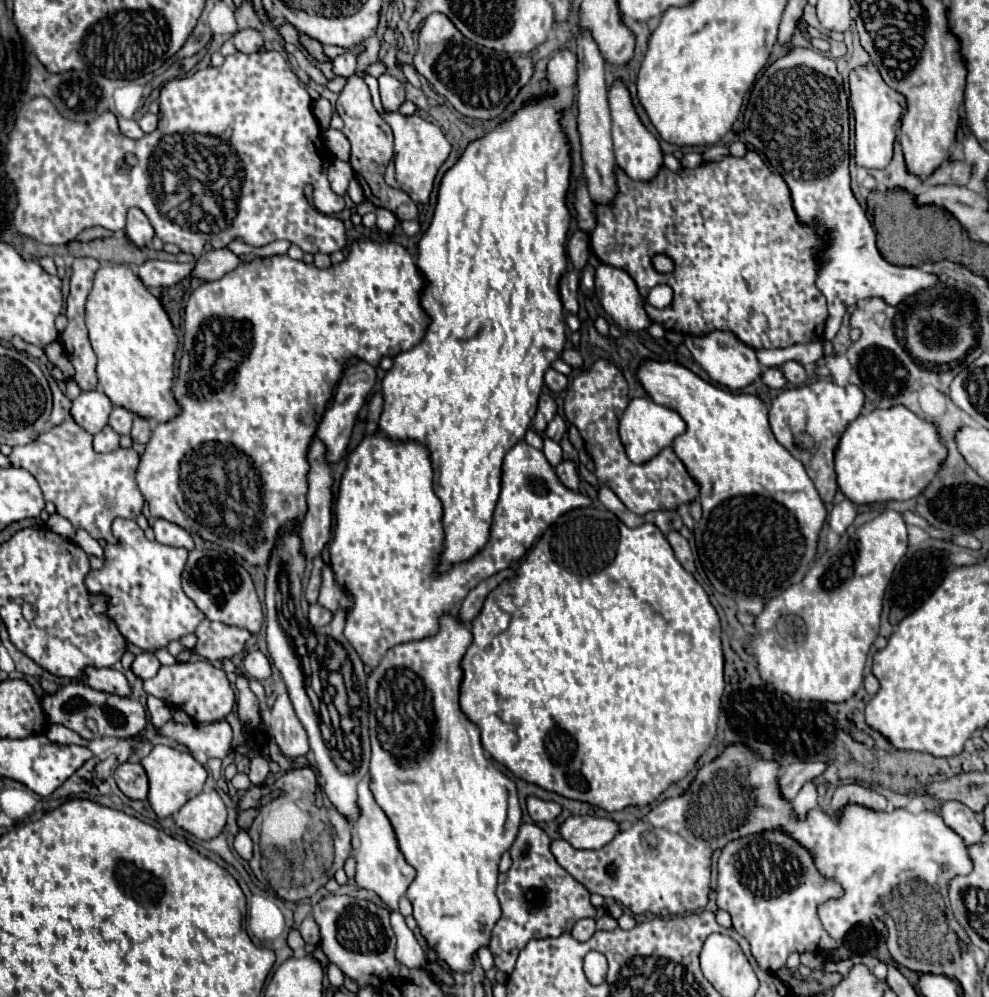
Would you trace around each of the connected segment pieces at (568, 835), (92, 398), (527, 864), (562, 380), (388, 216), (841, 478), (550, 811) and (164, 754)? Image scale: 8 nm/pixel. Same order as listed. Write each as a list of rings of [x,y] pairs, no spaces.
[[[571,816],[559,828],[559,834],[579,850],[599,850],[619,832],[619,824],[611,818]]]
[[[89,390],[89,392],[81,392],[73,400],[71,414],[75,422],[81,424],[81,428],[85,428],[91,434],[97,434],[107,424],[111,410],[113,404],[101,390]]]
[[[521,824],[509,850],[513,866],[509,872],[499,874],[497,898],[501,902],[501,918],[491,932],[489,948],[495,966],[507,974],[513,970],[517,954],[529,940],[559,938],[573,928],[571,924],[581,918],[593,918],[597,912],[589,902],[589,892],[555,862],[549,844],[549,836],[537,824]]]
[[[549,368],[549,370],[545,372],[545,384],[549,386],[549,390],[561,392],[561,390],[565,390],[565,386],[569,384],[569,378],[567,378],[565,374],[561,374],[561,372]]]
[[[377,208],[377,226],[379,226],[379,230],[383,230],[383,232],[391,232],[393,228],[395,228],[395,224],[397,224],[397,218],[389,212],[389,210],[385,210],[385,208]]]
[[[905,406],[873,410],[849,424],[835,452],[837,484],[855,504],[911,500],[919,496],[945,466],[947,446],[933,422],[919,418]]]
[[[535,796],[527,798],[527,812],[535,822],[549,822],[561,814],[561,806],[555,802],[547,802]]]
[[[153,746],[153,750],[141,760],[149,776],[149,802],[159,818],[175,814],[185,802],[197,796],[207,780],[207,770],[189,754],[171,746]]]

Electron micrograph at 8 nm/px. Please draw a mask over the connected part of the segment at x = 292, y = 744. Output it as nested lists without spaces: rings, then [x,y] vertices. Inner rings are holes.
[[[281,694],[275,700],[275,704],[267,716],[267,726],[285,756],[297,758],[297,756],[305,756],[309,752],[307,732],[305,732],[303,724],[299,722],[287,694]]]

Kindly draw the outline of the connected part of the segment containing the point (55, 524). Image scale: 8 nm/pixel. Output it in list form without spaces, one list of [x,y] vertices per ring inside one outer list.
[[[51,514],[49,520],[47,520],[47,526],[49,526],[55,534],[59,534],[61,538],[65,538],[65,540],[73,540],[73,538],[75,538],[75,528],[71,526],[71,522],[69,522],[67,518],[63,518],[63,516],[59,516],[59,514]]]

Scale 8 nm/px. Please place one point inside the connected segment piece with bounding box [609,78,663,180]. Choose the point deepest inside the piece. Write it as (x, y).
(637, 151)

